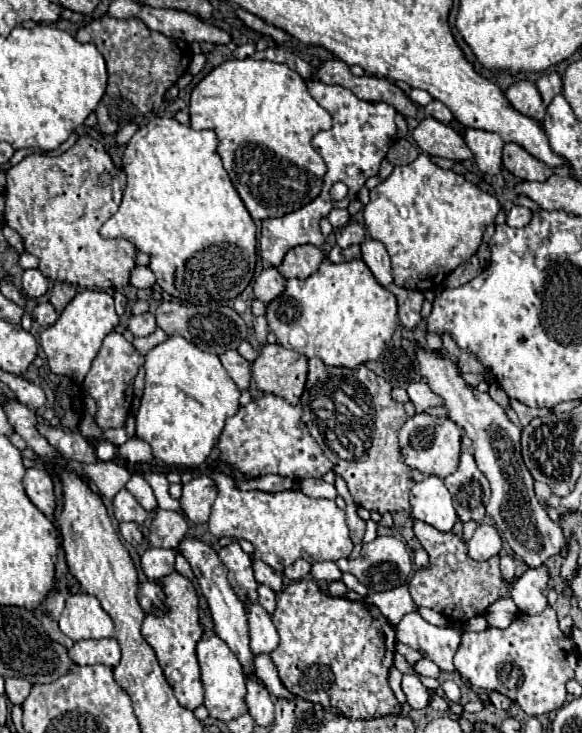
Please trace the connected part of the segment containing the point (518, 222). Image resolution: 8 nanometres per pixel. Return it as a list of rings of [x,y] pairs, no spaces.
[[[512,207],[510,213],[506,215],[506,225],[510,227],[524,227],[530,223],[530,217],[532,217],[532,211],[526,209],[526,207]]]

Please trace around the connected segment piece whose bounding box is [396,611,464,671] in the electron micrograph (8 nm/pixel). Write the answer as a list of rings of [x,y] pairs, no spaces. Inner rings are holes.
[[[408,613],[396,625],[396,641],[420,651],[426,659],[432,659],[442,671],[454,671],[454,655],[460,647],[462,627],[434,627],[426,623],[420,613]]]

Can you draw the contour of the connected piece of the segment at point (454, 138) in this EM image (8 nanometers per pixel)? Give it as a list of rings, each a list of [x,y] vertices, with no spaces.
[[[432,117],[424,119],[414,129],[414,141],[428,155],[446,157],[452,161],[472,159],[472,151],[464,143],[462,135],[458,135],[450,125],[444,125]]]

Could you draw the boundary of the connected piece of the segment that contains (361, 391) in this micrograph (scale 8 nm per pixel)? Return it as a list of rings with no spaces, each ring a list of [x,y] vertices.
[[[320,359],[308,361],[308,381],[302,393],[302,421],[310,435],[320,439],[320,447],[334,463],[334,473],[340,475],[354,503],[368,511],[394,513],[410,509],[408,493],[424,475],[410,469],[398,449],[398,431],[406,423],[404,405],[390,397],[392,385],[370,371],[366,365],[354,369],[328,367]]]

